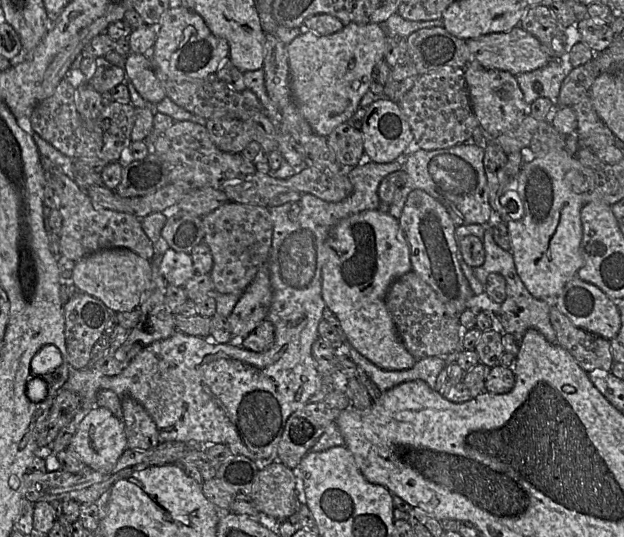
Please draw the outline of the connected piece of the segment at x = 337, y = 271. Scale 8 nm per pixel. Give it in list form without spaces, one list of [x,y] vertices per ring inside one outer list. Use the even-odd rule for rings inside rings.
[[[377,210],[363,211],[340,221],[328,238],[328,259],[322,268],[322,298],[339,320],[346,341],[376,366],[390,371],[412,368],[417,360],[405,348],[386,307],[391,284],[412,270],[410,249],[399,220]]]

